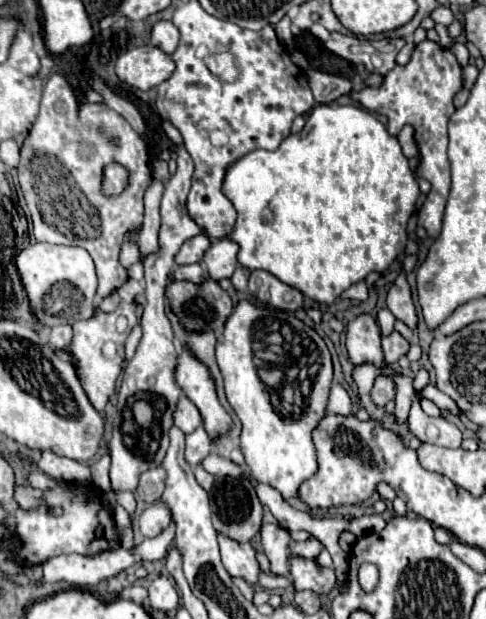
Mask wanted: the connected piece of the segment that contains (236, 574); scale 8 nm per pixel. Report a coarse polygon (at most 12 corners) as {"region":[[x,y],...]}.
{"region":[[219,534],[221,562],[233,578],[259,584],[261,566],[249,542]]}

